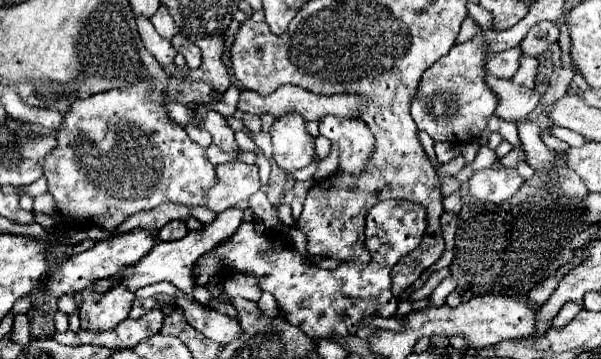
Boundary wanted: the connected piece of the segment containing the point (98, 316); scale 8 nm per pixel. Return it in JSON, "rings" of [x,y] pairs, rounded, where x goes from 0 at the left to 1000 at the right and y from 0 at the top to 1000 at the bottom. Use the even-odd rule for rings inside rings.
{"rings":[[[151,786],[131,819],[138,830],[131,886],[135,914],[141,919],[188,919],[215,880],[218,847],[225,836],[225,819],[215,802],[205,802],[205,791],[191,791],[165,825],[158,813],[158,786]]]}

